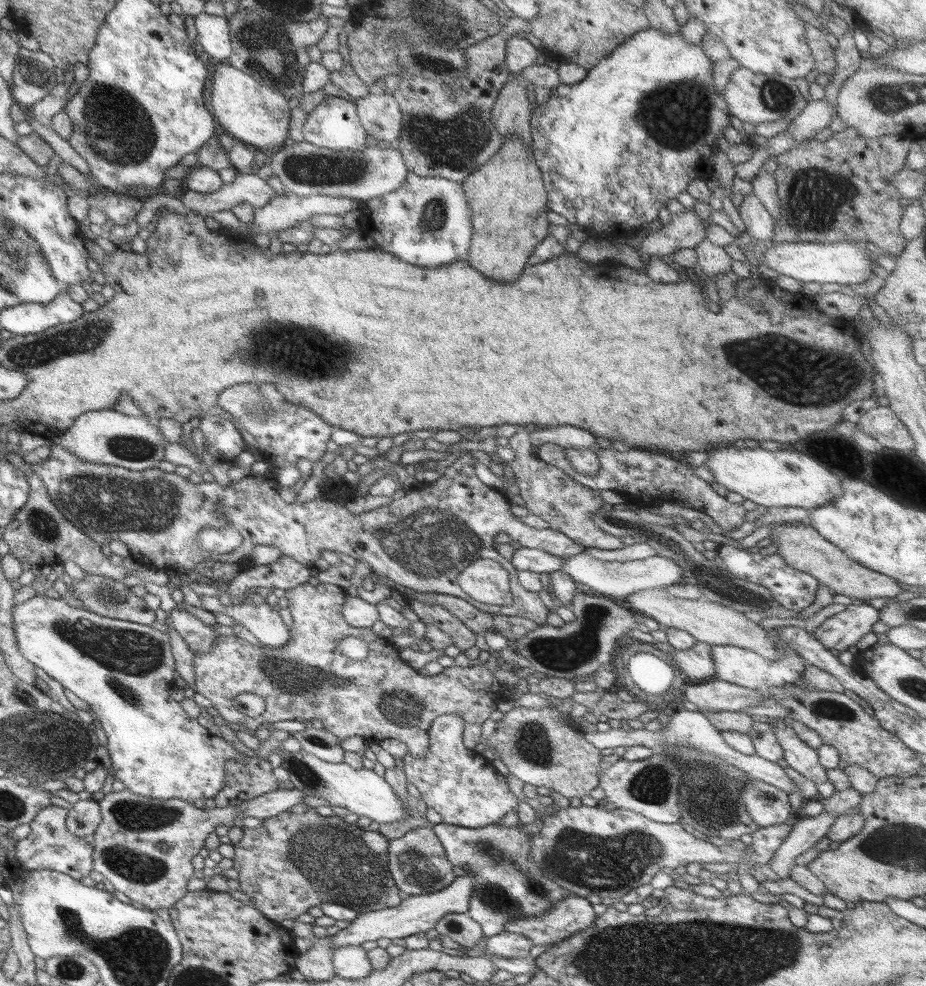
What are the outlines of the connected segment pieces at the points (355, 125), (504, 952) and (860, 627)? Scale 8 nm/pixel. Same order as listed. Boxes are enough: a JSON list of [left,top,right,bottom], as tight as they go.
[[303,96,367,152],[485,931,533,959],[813,603,880,653]]

